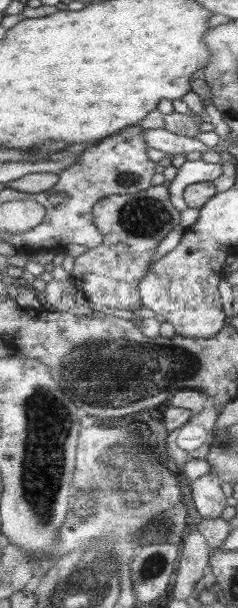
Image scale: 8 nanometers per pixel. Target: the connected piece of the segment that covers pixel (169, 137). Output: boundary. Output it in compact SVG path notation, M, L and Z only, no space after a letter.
M168 127L157 130L144 131L151 148L164 151L170 156L178 156L178 154L190 154L191 152L215 152L215 148L210 148L200 140L200 138L192 138L182 136L171 132Z

